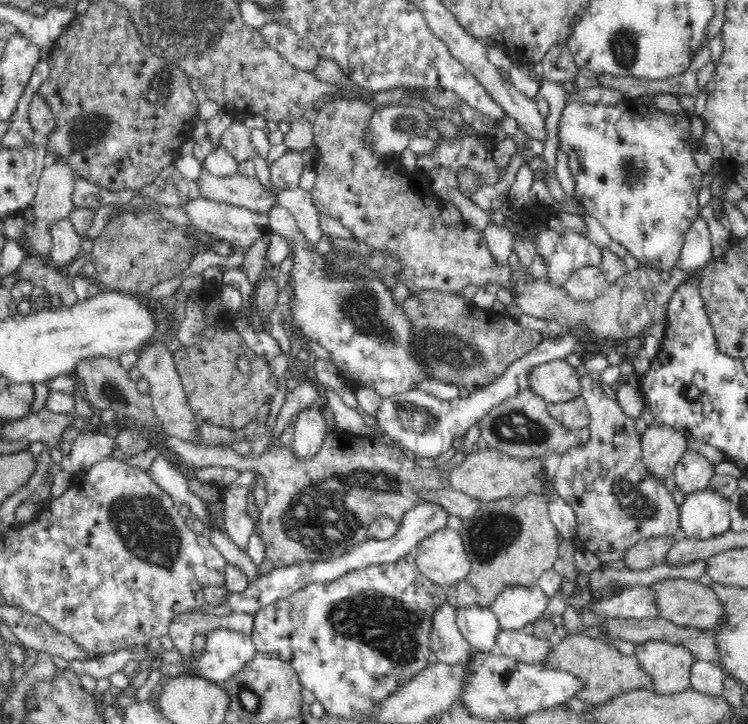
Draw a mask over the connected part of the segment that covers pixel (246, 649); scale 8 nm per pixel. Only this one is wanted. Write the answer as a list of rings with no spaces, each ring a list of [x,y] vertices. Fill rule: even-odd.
[[[226,628],[206,636],[205,652],[199,661],[199,675],[221,686],[233,680],[259,656],[252,636]]]

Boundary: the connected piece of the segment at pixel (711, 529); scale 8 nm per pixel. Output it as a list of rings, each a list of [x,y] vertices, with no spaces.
[[[696,490],[685,496],[679,508],[679,534],[688,540],[708,540],[708,538],[719,537],[723,532],[731,529],[729,499],[722,497],[716,491]]]

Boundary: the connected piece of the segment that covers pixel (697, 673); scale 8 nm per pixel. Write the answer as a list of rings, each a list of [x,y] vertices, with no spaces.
[[[695,660],[690,670],[691,689],[704,694],[723,695],[724,670],[718,664]]]

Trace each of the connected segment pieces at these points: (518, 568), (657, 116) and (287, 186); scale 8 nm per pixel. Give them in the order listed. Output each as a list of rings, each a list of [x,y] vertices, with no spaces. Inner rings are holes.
[[[528,494],[524,498],[502,498],[485,502],[473,515],[463,519],[459,533],[470,561],[469,571],[465,576],[466,582],[470,582],[472,588],[476,590],[475,604],[489,609],[506,587],[536,585],[539,576],[553,566],[557,557],[559,534],[549,520],[547,497],[542,494],[540,496]]]
[[[567,97],[568,103],[565,104],[564,110],[558,119],[558,150],[566,154],[566,164],[570,168],[570,174],[574,182],[576,182],[576,193],[574,198],[582,202],[583,207],[592,218],[595,218],[608,232],[608,235],[614,242],[618,242],[620,246],[624,246],[624,250],[634,256],[642,266],[647,269],[656,271],[674,270],[677,262],[680,260],[680,252],[684,246],[684,238],[686,238],[688,230],[692,224],[699,218],[700,204],[698,204],[698,195],[701,190],[703,174],[698,168],[698,164],[694,159],[694,144],[696,139],[692,135],[692,126],[690,126],[690,118],[683,111],[675,113],[665,113],[663,110],[657,109],[653,105],[644,105],[642,102],[626,102],[624,99],[615,105],[604,105],[602,103],[592,107]]]
[[[287,150],[282,158],[278,158],[268,168],[272,187],[278,191],[298,189],[300,177],[305,167],[306,164],[300,152],[297,150]]]

